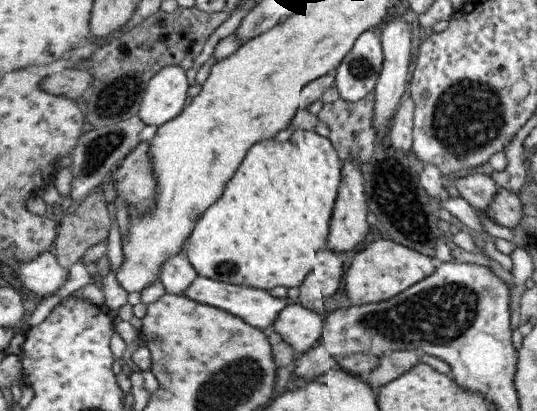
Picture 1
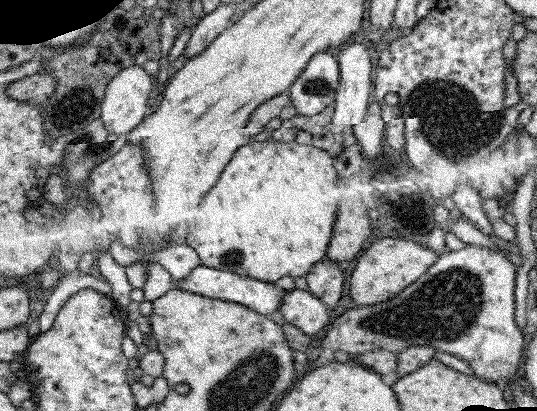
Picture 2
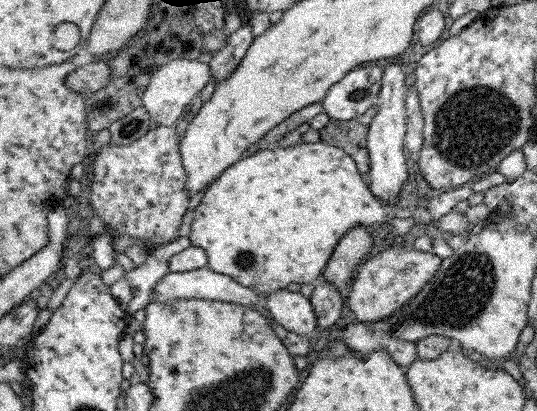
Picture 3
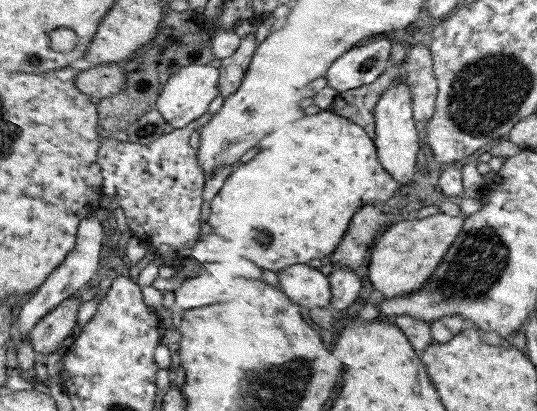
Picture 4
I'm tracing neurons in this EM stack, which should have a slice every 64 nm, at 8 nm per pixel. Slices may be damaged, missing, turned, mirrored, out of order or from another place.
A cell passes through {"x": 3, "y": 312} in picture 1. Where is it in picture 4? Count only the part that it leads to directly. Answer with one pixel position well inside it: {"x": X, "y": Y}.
{"x": 78, "y": 268}

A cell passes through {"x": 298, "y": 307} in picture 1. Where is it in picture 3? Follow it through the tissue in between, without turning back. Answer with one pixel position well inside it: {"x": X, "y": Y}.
{"x": 295, "y": 313}

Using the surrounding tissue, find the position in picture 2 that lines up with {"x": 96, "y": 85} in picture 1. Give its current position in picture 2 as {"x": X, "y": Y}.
{"x": 54, "y": 90}

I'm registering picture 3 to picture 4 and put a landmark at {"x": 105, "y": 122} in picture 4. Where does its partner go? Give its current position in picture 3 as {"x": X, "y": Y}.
{"x": 93, "y": 120}

